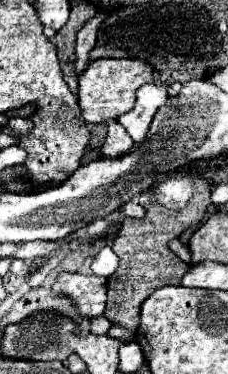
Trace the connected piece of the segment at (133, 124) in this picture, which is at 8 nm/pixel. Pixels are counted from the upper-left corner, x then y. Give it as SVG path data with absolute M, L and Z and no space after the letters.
M146 84L138 88L136 106L130 112L122 114L118 122L128 130L134 142L142 142L156 110L164 106L166 100L168 100L168 88L164 84Z

